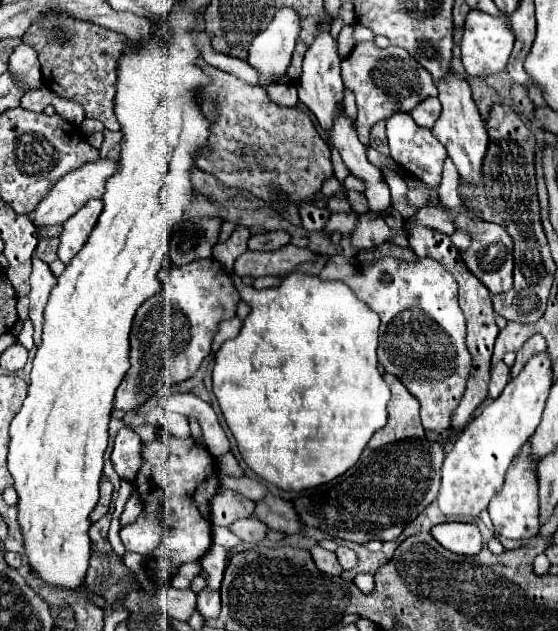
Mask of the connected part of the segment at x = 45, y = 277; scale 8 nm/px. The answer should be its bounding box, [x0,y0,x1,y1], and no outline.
[30,255,56,343]

